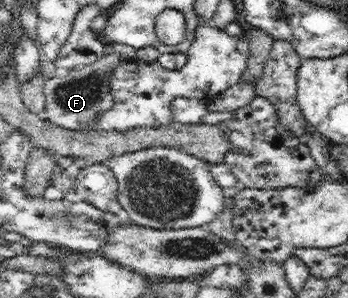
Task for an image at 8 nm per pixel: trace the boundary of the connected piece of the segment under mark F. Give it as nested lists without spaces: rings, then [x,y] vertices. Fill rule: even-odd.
[[[119,52],[103,54],[93,63],[71,68],[63,77],[52,77],[44,82],[46,104],[44,118],[52,124],[63,129],[71,129],[73,132],[83,129],[96,129],[93,121],[113,107],[114,99],[111,94],[111,75],[113,69],[122,61]]]

